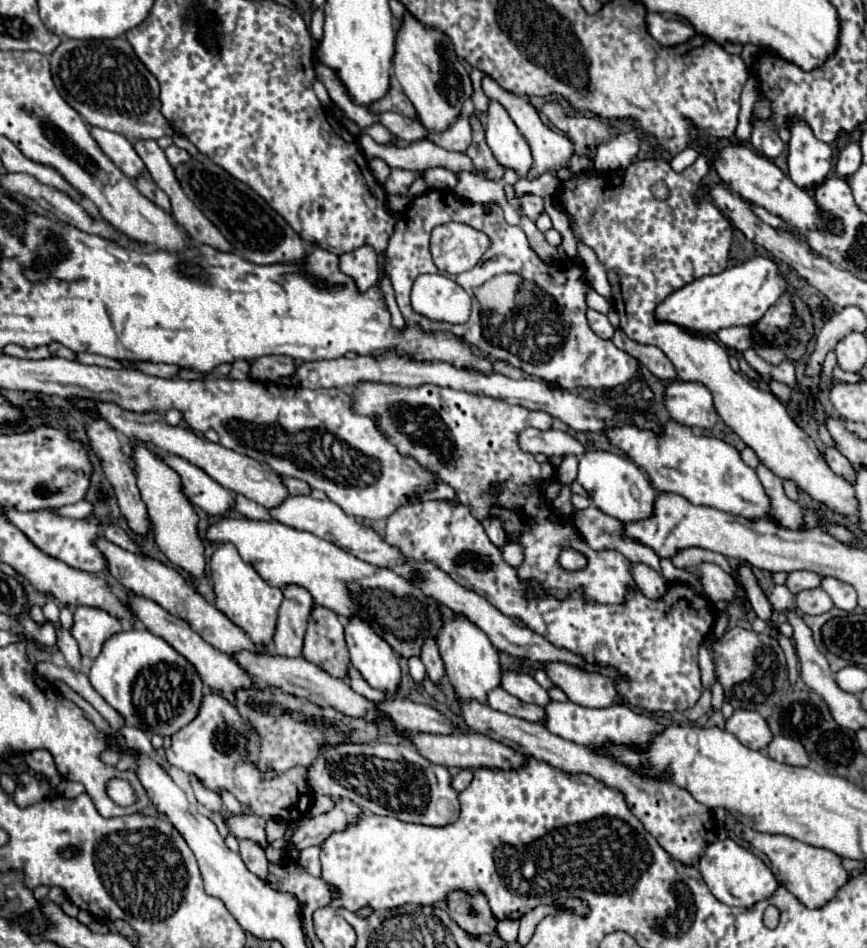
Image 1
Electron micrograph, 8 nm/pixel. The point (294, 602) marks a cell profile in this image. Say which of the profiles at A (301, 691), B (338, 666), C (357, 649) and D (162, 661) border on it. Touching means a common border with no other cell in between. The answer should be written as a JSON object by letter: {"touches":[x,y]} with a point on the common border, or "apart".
{"A":{"touches":[286,656]},"B":{"touches":[305,630]},"C":"apart","D":"apart"}

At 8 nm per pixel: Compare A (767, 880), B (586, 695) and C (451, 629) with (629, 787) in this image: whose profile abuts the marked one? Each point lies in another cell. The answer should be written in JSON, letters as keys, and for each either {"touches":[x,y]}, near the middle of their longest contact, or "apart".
{"A":{"touches":[704,850]},"B":"apart","C":{"touches":[472,699]}}

